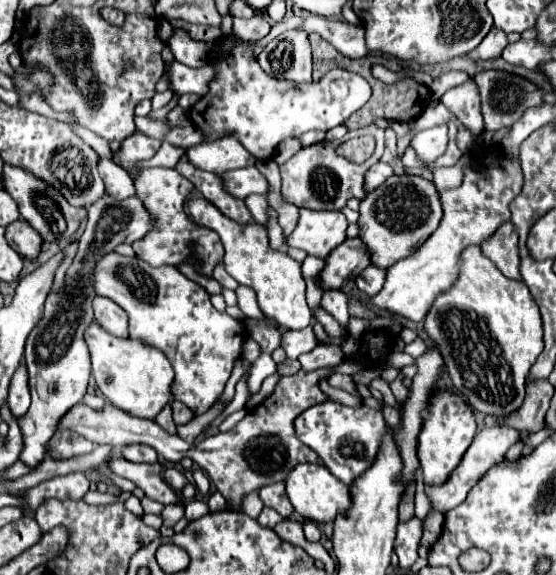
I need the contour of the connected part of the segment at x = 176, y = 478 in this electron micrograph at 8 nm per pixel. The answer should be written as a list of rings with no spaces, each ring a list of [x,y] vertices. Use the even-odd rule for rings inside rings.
[[[166,468],[166,472],[164,472],[164,480],[166,480],[176,492],[182,492],[182,488],[188,484],[186,476],[184,476],[180,470],[176,470],[176,468]]]

